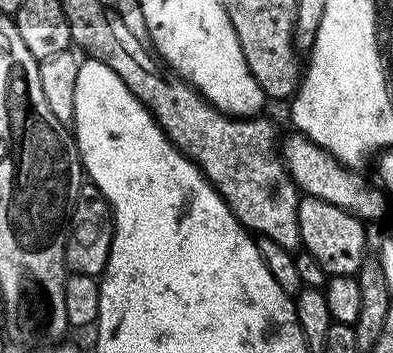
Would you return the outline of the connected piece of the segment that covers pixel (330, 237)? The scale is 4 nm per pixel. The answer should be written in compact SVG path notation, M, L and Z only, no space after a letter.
M304 195L297 206L297 222L302 247L331 276L354 276L358 273L363 261L368 259L367 232L364 221L352 212L341 210L341 206L333 206L316 196Z

